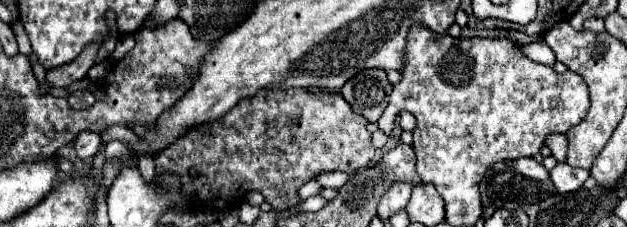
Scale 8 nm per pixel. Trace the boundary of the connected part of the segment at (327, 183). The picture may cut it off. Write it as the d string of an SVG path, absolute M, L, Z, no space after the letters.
M332 171L317 175L314 180L318 181L324 188L340 188L350 180L350 176L351 174L346 172Z

